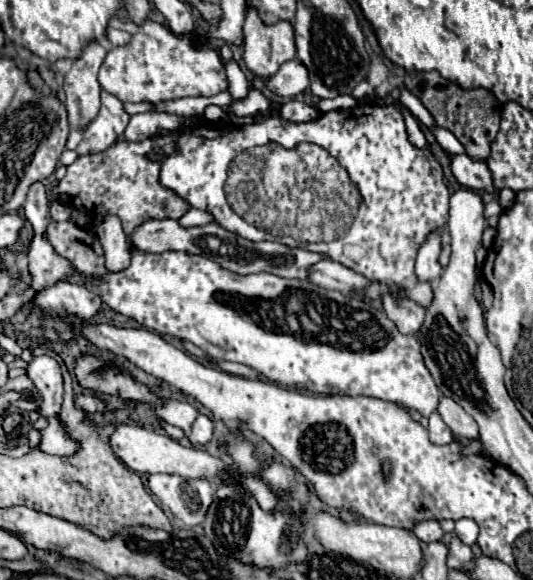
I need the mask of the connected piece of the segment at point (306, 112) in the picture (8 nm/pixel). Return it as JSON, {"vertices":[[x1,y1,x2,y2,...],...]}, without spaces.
{"vertices":[[292,100,292,102,280,104,280,106,282,106,282,114,280,114,280,118,292,120,292,122,306,122,306,120,314,118,314,108,308,106,308,104,304,104,304,102]]}

